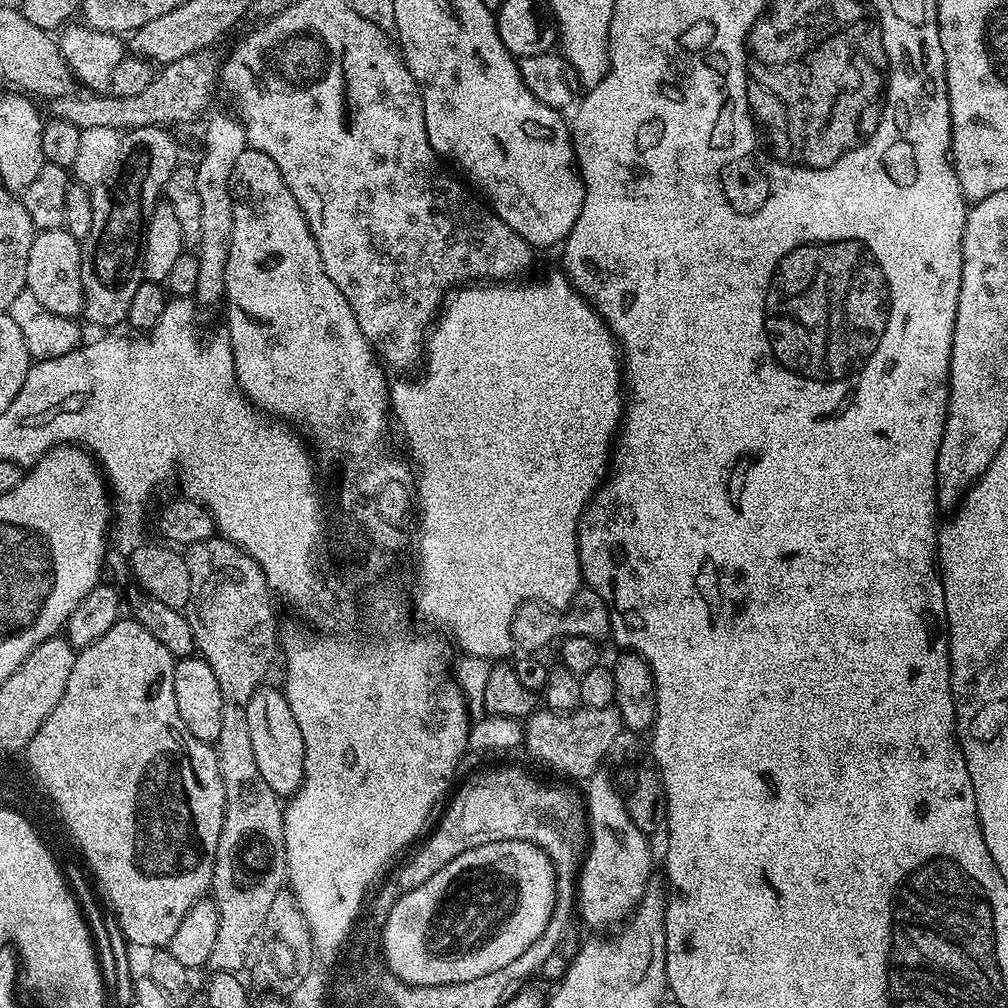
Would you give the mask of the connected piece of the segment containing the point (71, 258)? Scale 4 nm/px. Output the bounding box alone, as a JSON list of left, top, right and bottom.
[26,228,84,317]

